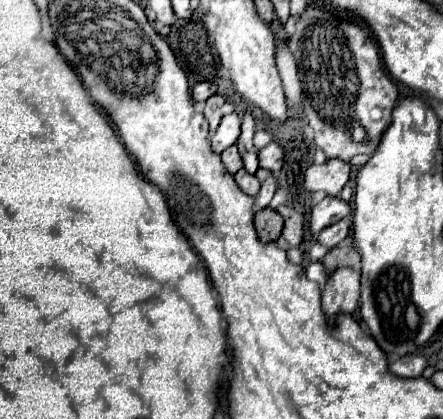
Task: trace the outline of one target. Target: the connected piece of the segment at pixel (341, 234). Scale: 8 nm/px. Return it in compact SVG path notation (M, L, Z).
M350 218L338 220L336 224L324 228L324 230L318 234L318 242L320 242L322 246L326 246L326 248L334 248L334 246L338 246L338 244L348 236L350 226L352 226L352 220L350 220Z

